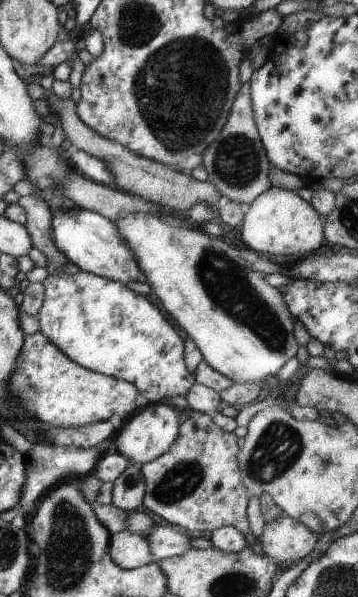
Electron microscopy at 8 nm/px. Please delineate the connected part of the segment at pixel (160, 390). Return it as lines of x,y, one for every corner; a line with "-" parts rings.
78,270
73,274
66,272
50,274
43,284
45,298
37,316
41,327
39,331
75,364
129,381
150,404
157,404
160,399
166,397
186,396
189,393
195,384
195,379
184,362
183,339
160,313
158,306
153,305
142,294
135,295
125,283
109,280
84,270

